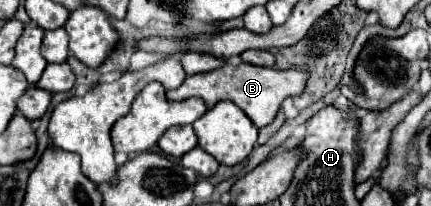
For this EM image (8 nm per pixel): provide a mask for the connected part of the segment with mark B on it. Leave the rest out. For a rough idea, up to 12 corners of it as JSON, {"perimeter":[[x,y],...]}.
{"perimeter":[[224,64],[188,76],[168,100],[234,102],[258,126],[304,90],[304,70]]}

